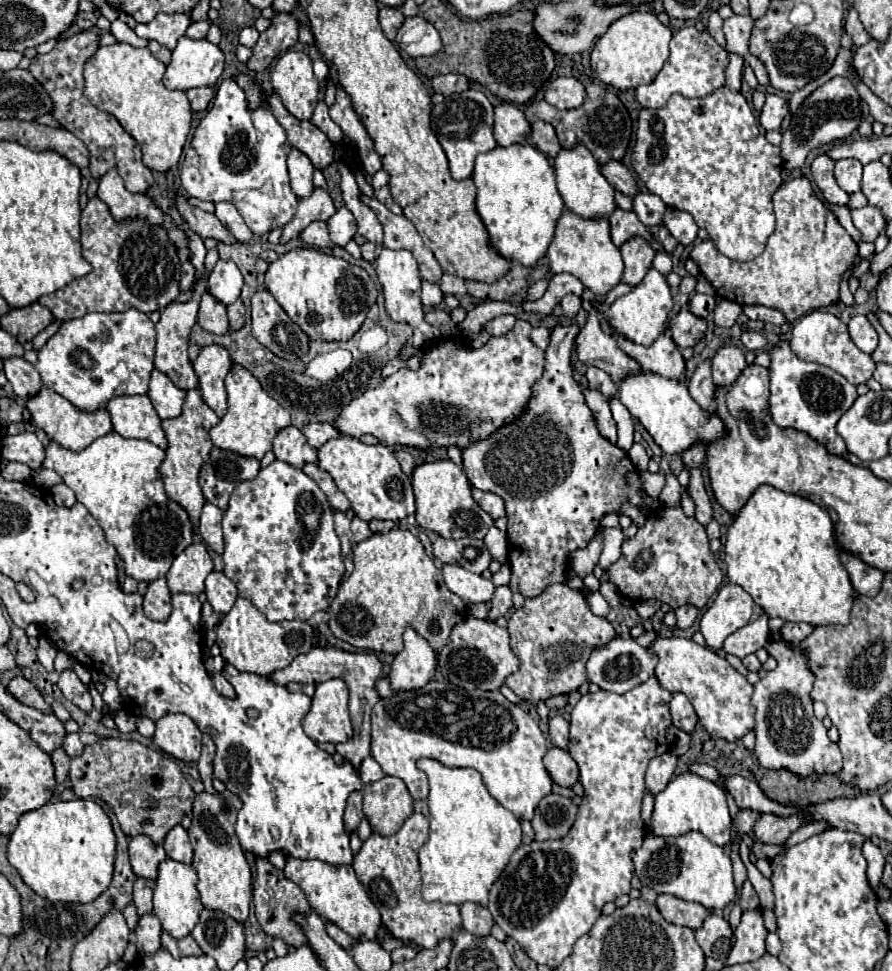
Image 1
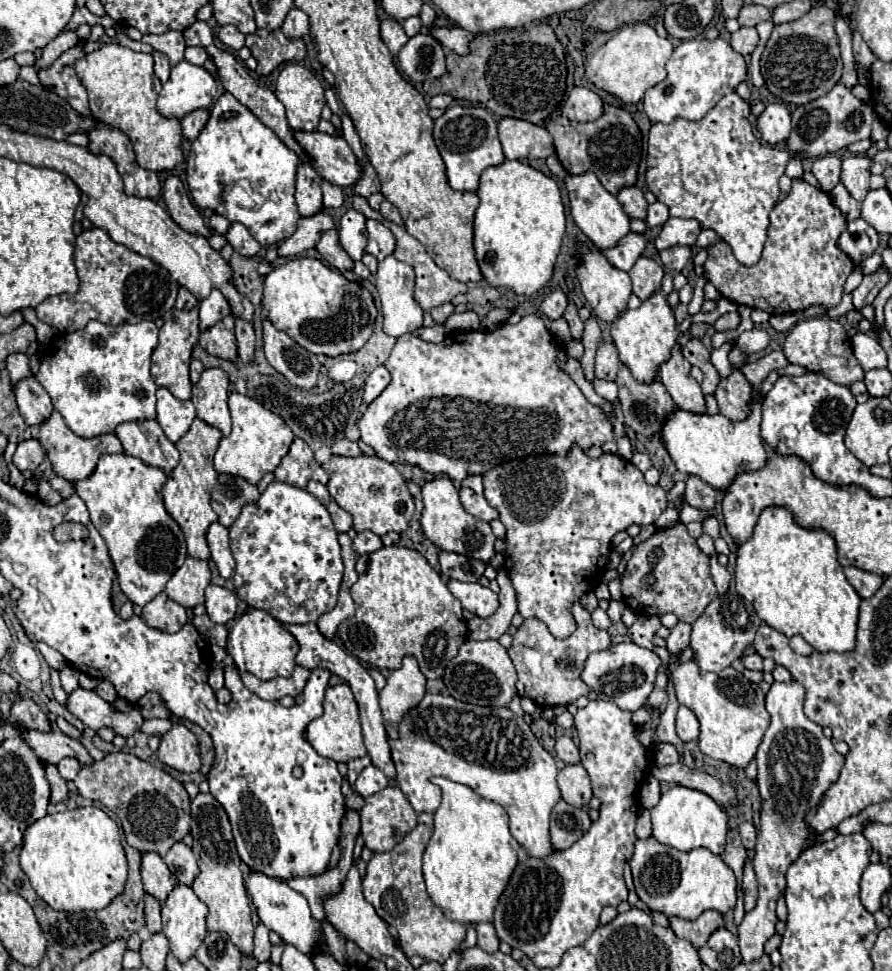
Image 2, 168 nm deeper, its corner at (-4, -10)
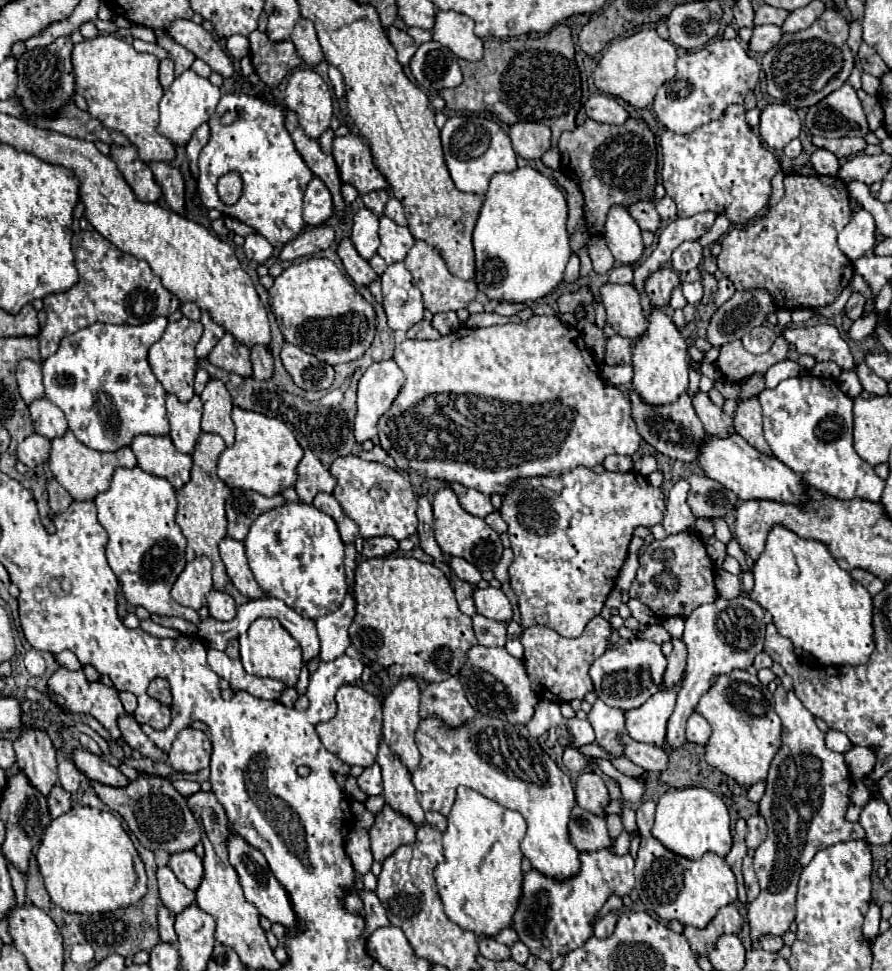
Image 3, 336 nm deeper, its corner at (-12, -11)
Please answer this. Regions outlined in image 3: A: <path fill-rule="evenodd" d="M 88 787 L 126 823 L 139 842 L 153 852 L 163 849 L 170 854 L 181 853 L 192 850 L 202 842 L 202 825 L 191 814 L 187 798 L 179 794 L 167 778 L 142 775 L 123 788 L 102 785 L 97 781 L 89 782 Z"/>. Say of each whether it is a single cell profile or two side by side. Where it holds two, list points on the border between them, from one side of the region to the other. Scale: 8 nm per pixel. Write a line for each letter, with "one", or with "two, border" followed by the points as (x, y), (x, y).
A: one

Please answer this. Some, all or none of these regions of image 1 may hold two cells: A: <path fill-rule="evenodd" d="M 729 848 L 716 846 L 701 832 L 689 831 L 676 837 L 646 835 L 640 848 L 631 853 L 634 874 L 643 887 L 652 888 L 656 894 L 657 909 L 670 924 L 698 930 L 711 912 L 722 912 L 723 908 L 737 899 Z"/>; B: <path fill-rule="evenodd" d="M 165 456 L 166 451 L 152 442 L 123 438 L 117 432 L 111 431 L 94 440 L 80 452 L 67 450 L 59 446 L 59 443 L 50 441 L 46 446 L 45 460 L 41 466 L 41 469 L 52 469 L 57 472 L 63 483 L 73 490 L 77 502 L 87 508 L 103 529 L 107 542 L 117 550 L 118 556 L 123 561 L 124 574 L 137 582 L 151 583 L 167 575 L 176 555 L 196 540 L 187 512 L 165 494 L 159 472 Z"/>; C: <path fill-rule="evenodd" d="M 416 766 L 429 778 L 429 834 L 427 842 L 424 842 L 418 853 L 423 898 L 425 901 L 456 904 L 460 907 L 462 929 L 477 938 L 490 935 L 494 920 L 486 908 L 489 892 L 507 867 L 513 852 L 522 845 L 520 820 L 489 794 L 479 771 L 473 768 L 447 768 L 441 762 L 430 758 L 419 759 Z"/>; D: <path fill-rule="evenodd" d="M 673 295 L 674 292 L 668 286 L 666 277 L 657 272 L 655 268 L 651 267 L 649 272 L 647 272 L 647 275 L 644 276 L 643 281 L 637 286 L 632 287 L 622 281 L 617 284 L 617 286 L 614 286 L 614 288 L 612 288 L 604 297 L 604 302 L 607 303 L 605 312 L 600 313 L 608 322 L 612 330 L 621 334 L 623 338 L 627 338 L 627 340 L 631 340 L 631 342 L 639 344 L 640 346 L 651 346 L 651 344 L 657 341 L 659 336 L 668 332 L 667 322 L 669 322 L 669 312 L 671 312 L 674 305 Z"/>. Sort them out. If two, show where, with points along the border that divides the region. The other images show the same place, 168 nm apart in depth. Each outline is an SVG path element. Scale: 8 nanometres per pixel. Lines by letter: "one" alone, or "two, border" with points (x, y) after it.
A: two, border (658, 894), (671, 893), (682, 899), (696, 901), (711, 911)
B: one
C: two, border (459, 906), (464, 901), (473, 901), (486, 906)
D: two, border (632, 287), (612, 302), (607, 303)

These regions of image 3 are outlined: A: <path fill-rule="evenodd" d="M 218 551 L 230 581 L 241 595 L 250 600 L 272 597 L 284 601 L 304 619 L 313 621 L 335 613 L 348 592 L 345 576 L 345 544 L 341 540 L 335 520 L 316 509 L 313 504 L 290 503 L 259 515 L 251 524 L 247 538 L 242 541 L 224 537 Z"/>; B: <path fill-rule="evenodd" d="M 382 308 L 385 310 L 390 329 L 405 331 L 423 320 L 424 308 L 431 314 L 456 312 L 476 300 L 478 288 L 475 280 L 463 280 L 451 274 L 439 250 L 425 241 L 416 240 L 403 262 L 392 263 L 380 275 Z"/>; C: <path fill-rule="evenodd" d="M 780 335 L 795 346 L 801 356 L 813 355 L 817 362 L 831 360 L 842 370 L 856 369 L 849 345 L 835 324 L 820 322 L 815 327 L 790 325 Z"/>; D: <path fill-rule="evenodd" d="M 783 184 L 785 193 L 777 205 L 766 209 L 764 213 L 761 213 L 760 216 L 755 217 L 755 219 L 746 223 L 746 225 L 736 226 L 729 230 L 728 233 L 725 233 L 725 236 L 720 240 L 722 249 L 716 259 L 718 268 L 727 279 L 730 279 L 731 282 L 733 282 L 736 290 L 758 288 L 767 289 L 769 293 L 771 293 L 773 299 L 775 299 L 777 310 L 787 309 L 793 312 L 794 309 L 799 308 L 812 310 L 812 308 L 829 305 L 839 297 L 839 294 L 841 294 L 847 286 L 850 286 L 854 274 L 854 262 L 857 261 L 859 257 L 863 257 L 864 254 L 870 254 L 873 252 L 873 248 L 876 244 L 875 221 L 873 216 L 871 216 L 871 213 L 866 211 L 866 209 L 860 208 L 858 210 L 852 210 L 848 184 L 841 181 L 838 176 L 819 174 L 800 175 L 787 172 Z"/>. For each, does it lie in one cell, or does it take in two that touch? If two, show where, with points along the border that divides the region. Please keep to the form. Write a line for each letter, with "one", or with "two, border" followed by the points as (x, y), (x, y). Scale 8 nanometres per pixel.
A: two, border (243, 542), (248, 567), (260, 588), (268, 596)
B: two, border (401, 262), (410, 273), (411, 279), (421, 294), (424, 307)
C: one
D: two, border (854, 210), (837, 236), (838, 248), (853, 262)

